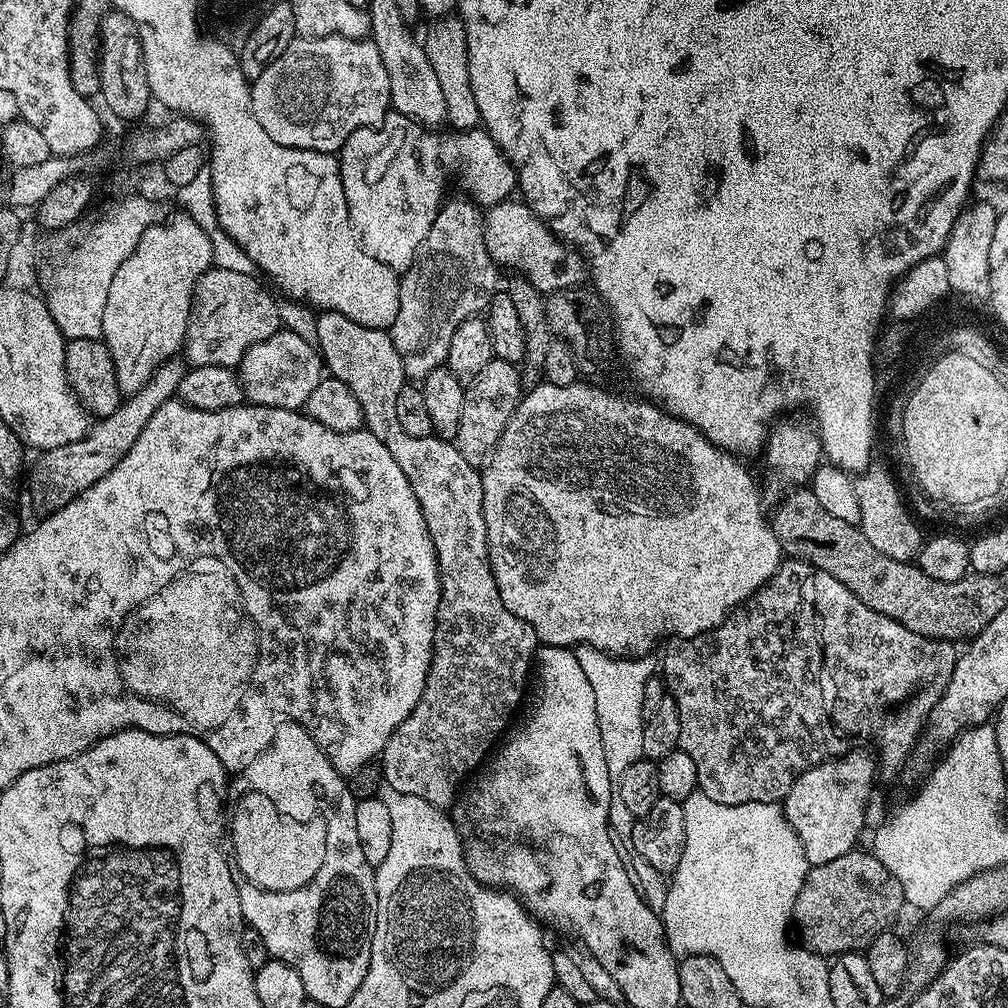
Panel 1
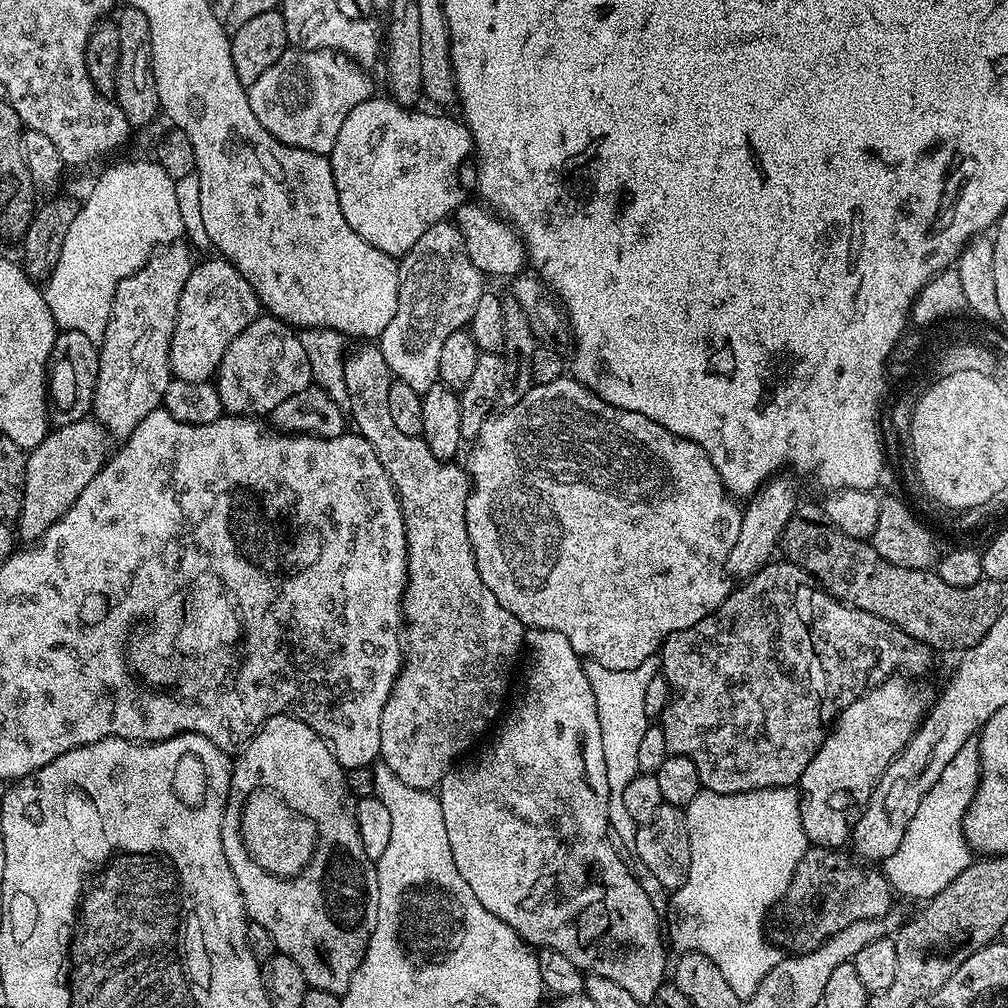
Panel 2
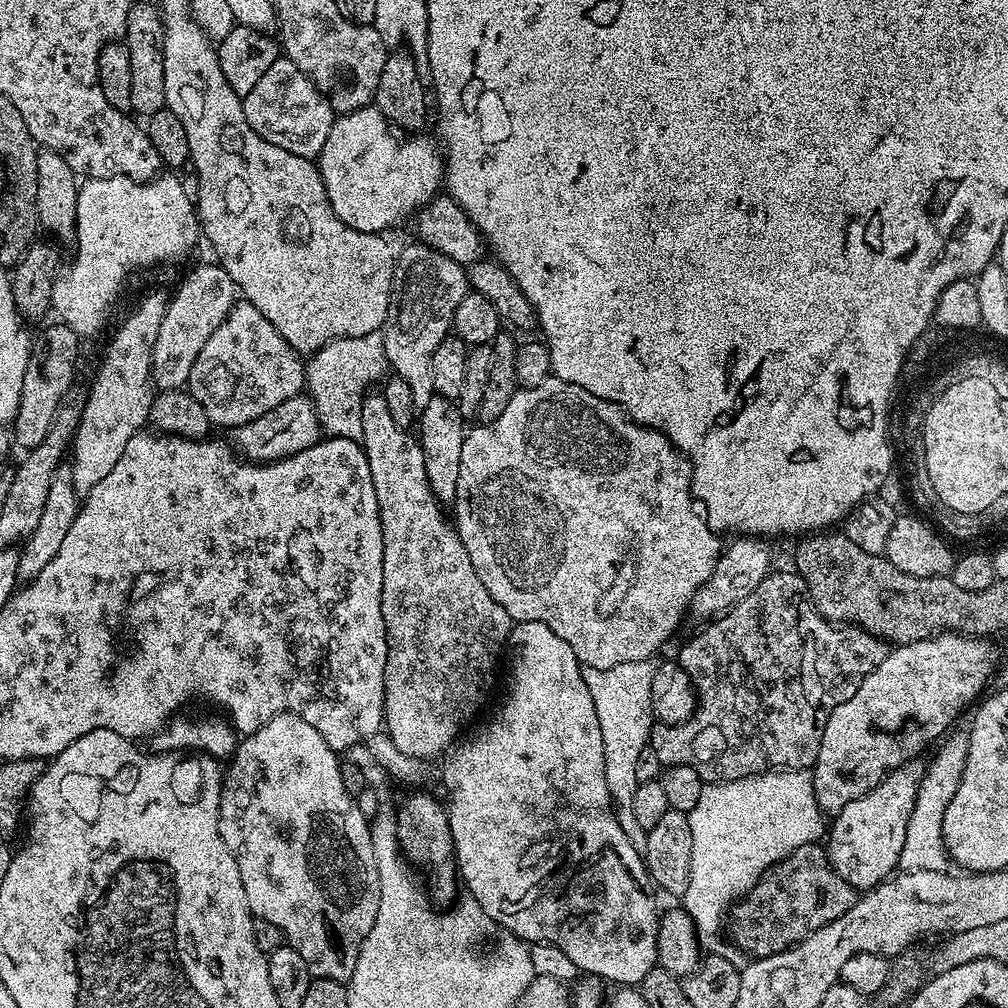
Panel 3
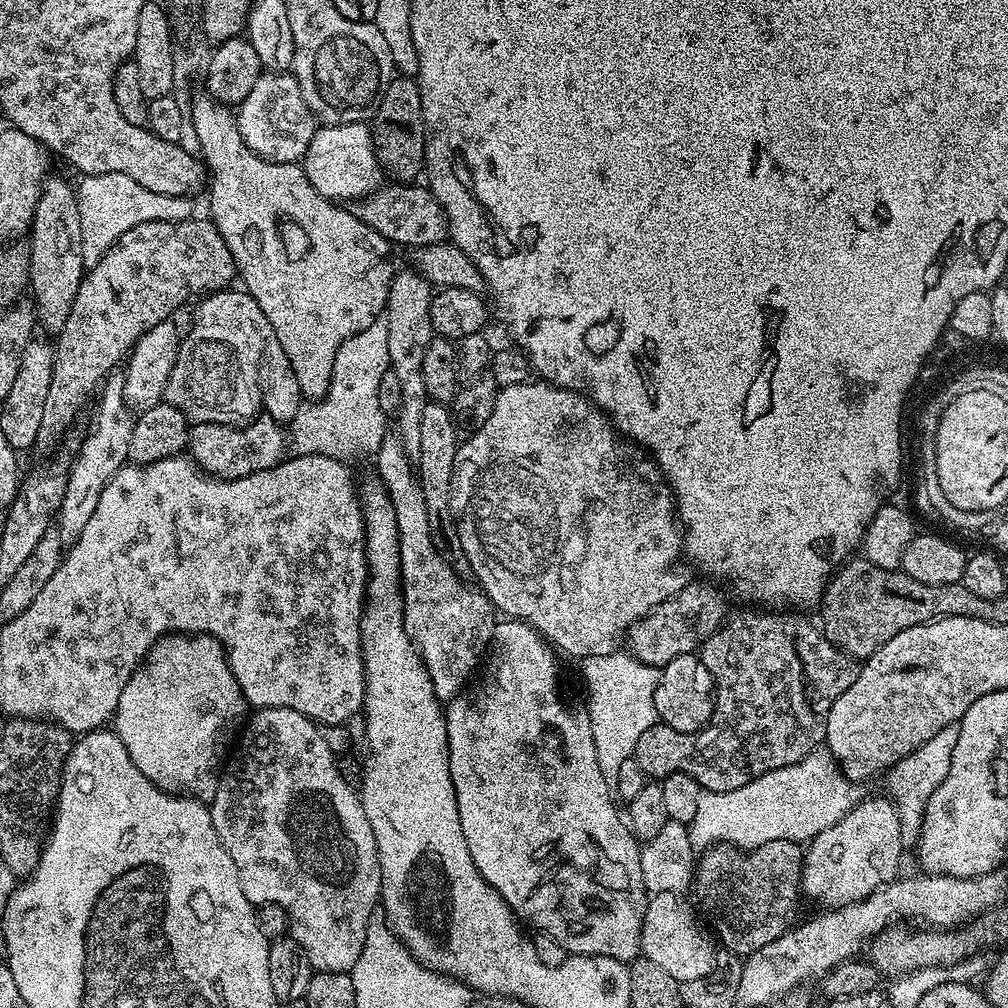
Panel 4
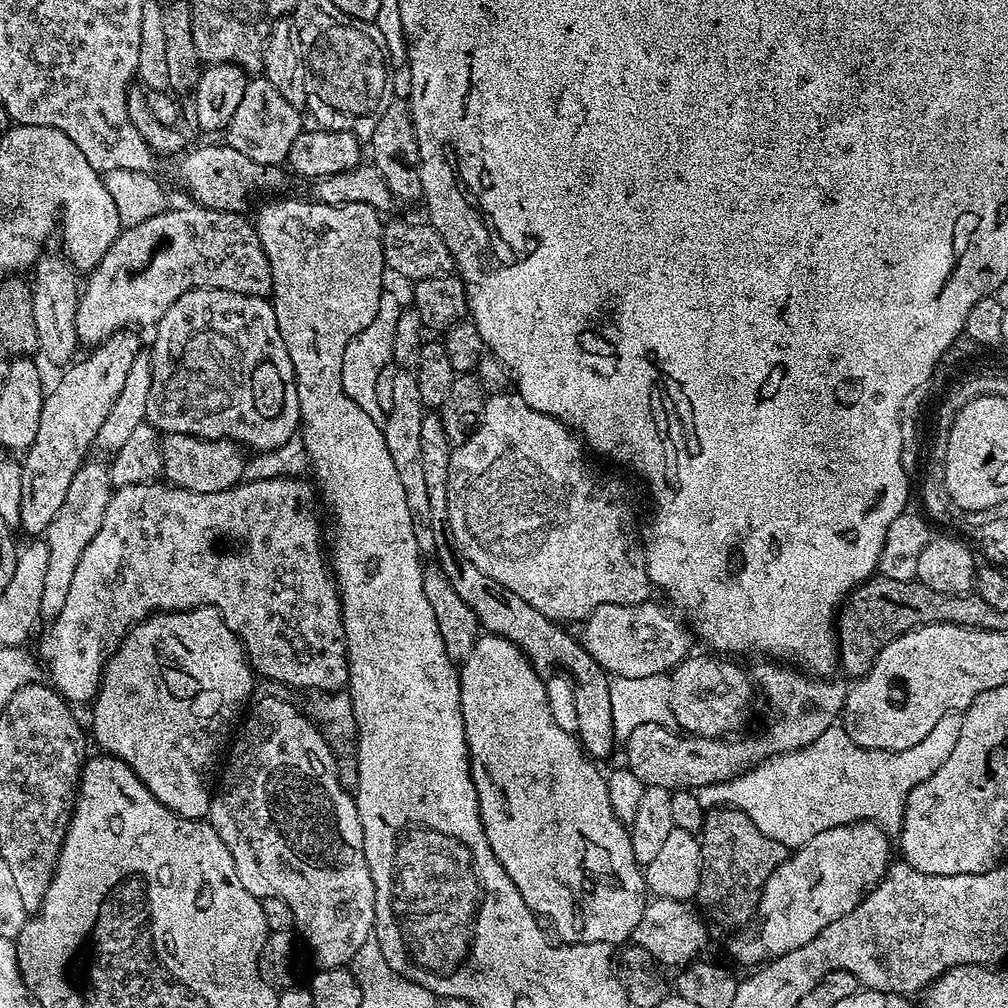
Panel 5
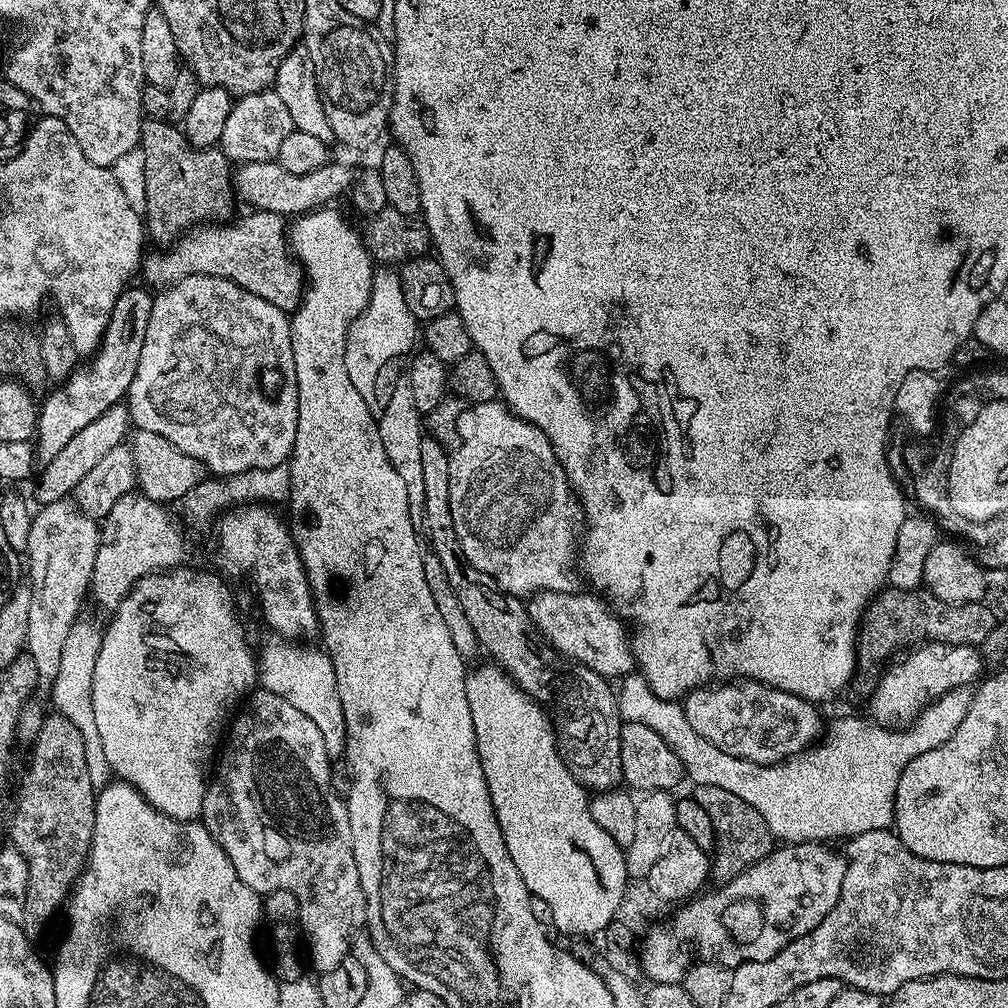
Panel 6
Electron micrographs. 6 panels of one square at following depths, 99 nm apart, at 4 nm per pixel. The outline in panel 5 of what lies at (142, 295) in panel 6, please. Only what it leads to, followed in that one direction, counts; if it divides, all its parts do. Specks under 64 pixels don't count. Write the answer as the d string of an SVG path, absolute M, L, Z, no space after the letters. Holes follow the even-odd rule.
M123 328L110 334L110 338L106 338L89 351L92 353L85 360L77 359L71 366L65 367L61 371L65 372L61 374L56 389L53 392L51 389L45 395L42 418L38 418L38 434L22 456L22 503L19 518L21 531L28 533L26 535L43 535L54 520L54 515L58 514L62 502L66 502L66 490L70 490L74 474L86 463L87 456L84 455L89 449L93 449L98 430L102 430L102 422L106 422L106 414L110 414L118 394L122 394L122 385L126 382L134 358L142 355L140 336L136 332L139 331Z

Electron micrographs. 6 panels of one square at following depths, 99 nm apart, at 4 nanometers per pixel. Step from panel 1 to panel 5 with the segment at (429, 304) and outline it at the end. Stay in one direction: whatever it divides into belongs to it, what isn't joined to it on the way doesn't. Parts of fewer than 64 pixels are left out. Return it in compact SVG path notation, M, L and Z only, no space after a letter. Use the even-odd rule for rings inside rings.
M414 310L401 311L398 318L398 330L394 332L394 350L392 363L396 366L394 374L394 402L387 408L388 420L382 425L386 438L386 450L390 450L390 458L398 469L398 479L402 481L402 490L406 490L406 498L412 504L412 521L416 527L416 541L421 553L435 553L434 534L428 514L426 498L426 474L422 471L422 418L426 414L422 393L418 390L418 354L422 343L422 325L420 316Z

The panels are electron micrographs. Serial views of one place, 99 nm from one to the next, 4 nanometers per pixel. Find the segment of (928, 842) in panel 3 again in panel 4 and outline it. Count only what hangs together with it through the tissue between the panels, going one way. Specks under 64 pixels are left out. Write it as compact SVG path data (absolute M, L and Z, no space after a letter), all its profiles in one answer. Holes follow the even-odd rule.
M955 724L946 726L930 738L918 750L914 750L906 758L902 758L894 767L888 769L887 795L896 807L896 813L902 826L902 842L905 849L915 849L917 840L920 839L922 830L922 818L926 810L926 802L930 802L930 794L938 790L938 786L950 774L950 758L954 758L954 746L958 743L958 727Z

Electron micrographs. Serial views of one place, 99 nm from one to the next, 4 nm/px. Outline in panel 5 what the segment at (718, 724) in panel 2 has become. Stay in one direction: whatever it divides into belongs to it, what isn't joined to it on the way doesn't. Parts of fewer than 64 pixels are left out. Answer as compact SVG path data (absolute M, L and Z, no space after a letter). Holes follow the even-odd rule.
M784 662L760 663L764 664L757 666L754 680L759 695L761 692L768 699L768 721L757 736L740 734L735 738L720 739L677 734L673 729L663 728L660 724L643 724L628 736L623 745L628 755L626 767L638 774L646 786L662 786L669 790L703 790L709 784L722 784L741 776L769 756L805 748L814 742L814 738L826 734L826 730L841 719L845 685L835 684L832 678L813 678Z

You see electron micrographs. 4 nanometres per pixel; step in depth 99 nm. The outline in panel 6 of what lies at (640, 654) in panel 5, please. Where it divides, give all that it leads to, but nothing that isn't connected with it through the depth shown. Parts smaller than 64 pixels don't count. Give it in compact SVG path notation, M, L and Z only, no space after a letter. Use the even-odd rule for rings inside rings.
M537 592L529 595L526 607L537 632L565 658L585 664L609 678L623 678L633 671L634 657L629 629L607 600L577 592Z

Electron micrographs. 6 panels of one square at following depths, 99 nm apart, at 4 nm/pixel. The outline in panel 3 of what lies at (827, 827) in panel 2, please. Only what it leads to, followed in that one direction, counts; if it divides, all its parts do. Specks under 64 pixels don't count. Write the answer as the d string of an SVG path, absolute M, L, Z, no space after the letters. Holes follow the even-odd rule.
M938 632L927 640L893 647L883 662L858 686L854 696L848 702L834 706L826 726L820 732L816 762L810 771L814 794L821 809L828 814L839 812L842 806L846 806L846 802L854 802L854 798L862 798L862 794L878 786L878 782L882 782L882 778L889 772L917 759L923 748L931 749L955 725L952 723L956 715L972 699L975 701L981 695L979 692L995 674L1000 652L992 643L991 639L983 636Z

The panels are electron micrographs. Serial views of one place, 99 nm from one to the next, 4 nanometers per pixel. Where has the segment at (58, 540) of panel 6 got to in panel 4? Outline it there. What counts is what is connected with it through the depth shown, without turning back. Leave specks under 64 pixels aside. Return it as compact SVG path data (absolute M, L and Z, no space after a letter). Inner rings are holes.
M120 374L109 375L98 392L95 401L96 409L92 412L92 421L88 424L88 437L80 444L76 452L76 460L71 461L66 482L66 494L62 498L62 506L54 524L60 533L60 541L71 546L82 534L86 522L94 515L98 507L98 498L102 498L102 490L106 490L106 482L114 478L119 468L123 468L128 460L128 447L132 433L134 413L124 403L124 378Z

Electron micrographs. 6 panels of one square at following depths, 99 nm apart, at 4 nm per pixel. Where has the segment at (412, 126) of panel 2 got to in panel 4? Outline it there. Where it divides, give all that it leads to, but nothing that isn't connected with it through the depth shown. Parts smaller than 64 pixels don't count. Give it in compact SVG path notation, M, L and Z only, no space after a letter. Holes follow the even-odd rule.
M367 123L317 127L314 138L310 138L310 146L306 146L302 167L310 186L314 186L324 199L333 202L359 202L382 184L382 169L374 150L372 128Z

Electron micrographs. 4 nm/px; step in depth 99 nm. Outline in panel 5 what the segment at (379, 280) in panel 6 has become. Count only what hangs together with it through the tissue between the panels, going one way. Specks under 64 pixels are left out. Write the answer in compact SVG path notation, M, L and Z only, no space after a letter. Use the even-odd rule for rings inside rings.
M391 294L381 296L378 302L378 314L374 314L374 322L370 322L366 330L354 334L354 338L350 338L346 346L346 354L342 354L342 386L346 394L354 402L358 402L358 406L362 406L362 410L366 410L366 414L370 414L374 422L381 425L387 422L388 413L382 402L378 402L378 374L382 374L382 366L392 363L394 332L398 330L401 311L402 305L398 297Z

